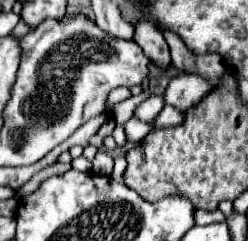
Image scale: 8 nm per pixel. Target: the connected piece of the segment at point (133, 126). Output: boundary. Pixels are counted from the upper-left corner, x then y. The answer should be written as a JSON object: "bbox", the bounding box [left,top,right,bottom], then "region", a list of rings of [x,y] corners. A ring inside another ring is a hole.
{"bbox":[125,117,155,143],"region":[[[133,117],[131,121],[127,121],[125,131],[127,131],[129,143],[139,143],[139,141],[145,139],[145,135],[149,135],[151,131],[155,131],[155,127],[151,123],[145,123],[145,121],[139,121],[137,117]]]}

